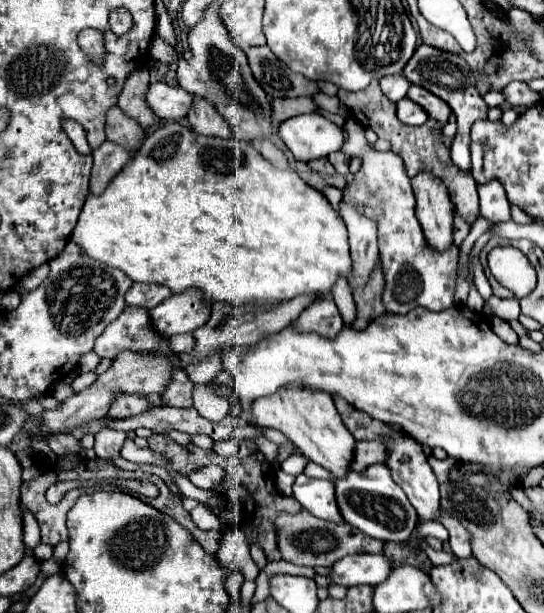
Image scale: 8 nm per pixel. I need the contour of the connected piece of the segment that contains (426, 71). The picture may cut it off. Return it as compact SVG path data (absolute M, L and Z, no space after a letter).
M420 45L412 59L408 61L408 65L404 67L404 75L410 83L422 85L424 89L432 91L434 95L438 95L442 101L446 101L452 109L452 113L458 119L458 133L452 141L452 161L460 171L470 171L470 127L476 119L486 119L486 111L488 105L484 103L482 95L476 91L474 85L474 75L470 71L470 67L466 65L466 61L458 55L434 49L430 45Z

